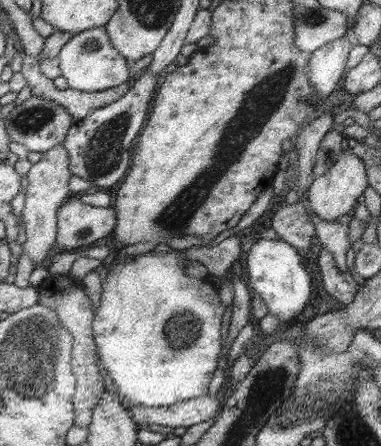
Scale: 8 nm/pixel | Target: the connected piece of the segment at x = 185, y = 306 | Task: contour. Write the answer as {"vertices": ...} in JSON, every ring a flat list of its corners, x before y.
{"vertices":[[178,250,151,251,129,258,112,263,102,283,103,296,94,325,103,365,114,383,111,391,126,403,153,408,206,395,223,349,222,317,226,307,219,290,207,284,205,279,186,274,184,266,187,260]]}

